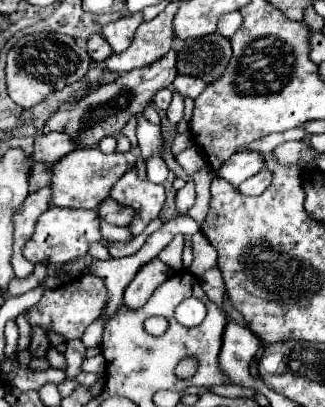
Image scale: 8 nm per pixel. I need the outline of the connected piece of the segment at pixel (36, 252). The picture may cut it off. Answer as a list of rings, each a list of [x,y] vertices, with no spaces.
[[[51,207],[49,211],[45,211],[37,223],[37,233],[33,235],[33,239],[25,245],[23,257],[31,263],[39,263],[39,261],[49,261],[51,267],[79,259],[87,253],[89,245],[93,241],[129,242],[134,236],[127,227],[117,227],[99,219],[99,213],[95,209],[65,209],[65,207]]]

